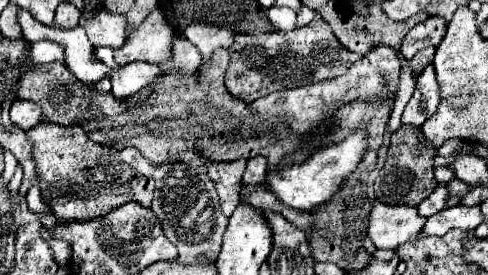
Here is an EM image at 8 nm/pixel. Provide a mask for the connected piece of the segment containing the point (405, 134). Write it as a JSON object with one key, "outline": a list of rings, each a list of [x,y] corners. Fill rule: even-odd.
{"outline":[[[401,125],[391,135],[391,145],[387,153],[387,161],[383,169],[379,171],[379,177],[375,181],[375,197],[379,203],[385,205],[419,205],[423,199],[427,199],[435,187],[437,179],[433,175],[433,159],[437,155],[437,149],[425,139],[419,127],[415,125]]]}

